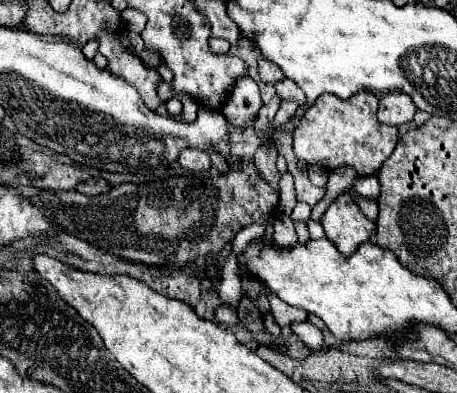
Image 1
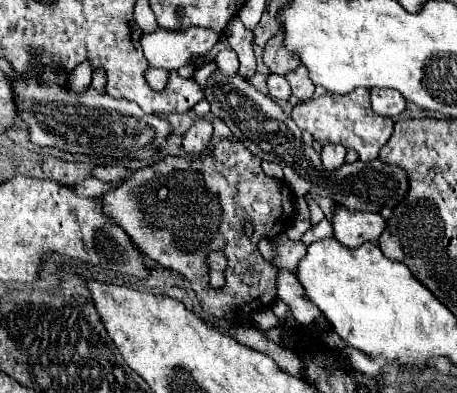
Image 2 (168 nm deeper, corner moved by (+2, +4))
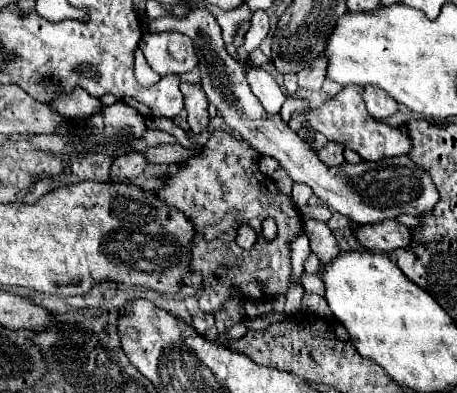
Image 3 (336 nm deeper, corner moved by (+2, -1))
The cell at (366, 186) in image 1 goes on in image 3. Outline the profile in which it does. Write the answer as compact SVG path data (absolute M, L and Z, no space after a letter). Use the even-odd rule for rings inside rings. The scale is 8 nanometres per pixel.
M195 8L187 18L161 17L149 20L144 17L147 32L150 34L177 30L187 34L193 40L195 54L199 58L201 70L201 86L207 94L207 100L217 108L217 112L225 118L227 126L233 128L241 138L245 138L259 154L273 156L295 182L305 182L311 186L315 196L319 196L329 208L347 216L353 224L377 224L385 220L395 220L399 214L423 216L439 202L437 188L425 170L421 170L409 156L391 156L381 158L379 162L359 162L359 164L341 164L335 168L325 166L315 150L305 146L305 142L289 130L289 126L281 120L279 114L269 114L257 102L253 92L249 90L249 82L245 78L243 66L231 58L225 50L225 42L221 36L221 26L215 16L205 8Z

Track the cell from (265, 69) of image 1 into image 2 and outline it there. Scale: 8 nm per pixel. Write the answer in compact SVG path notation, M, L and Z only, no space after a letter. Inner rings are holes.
M281 31L273 39L267 41L265 51L263 51L263 61L269 67L269 71L277 73L277 75L287 75L289 71L299 67L299 59L293 57L291 53L287 53L287 49L283 47L283 33Z

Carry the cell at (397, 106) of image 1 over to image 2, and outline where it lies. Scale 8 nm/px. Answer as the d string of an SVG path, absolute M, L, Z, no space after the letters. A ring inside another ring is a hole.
M371 89L371 103L373 103L373 111L377 115L385 115L395 119L399 113L403 113L407 101L401 93L397 93L395 89Z

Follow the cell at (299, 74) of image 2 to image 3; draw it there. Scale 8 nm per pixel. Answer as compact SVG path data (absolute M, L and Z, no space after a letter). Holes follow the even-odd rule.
M319 56L315 58L305 70L297 74L299 78L299 88L303 90L321 90L321 84L327 78L327 58Z

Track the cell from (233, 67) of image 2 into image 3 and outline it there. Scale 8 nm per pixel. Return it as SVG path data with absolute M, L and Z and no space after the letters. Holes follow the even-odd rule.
M255 10L251 16L251 28L245 34L245 44L237 50L239 52L239 62L245 64L247 56L251 50L255 50L268 35L270 31L269 17L265 10Z

